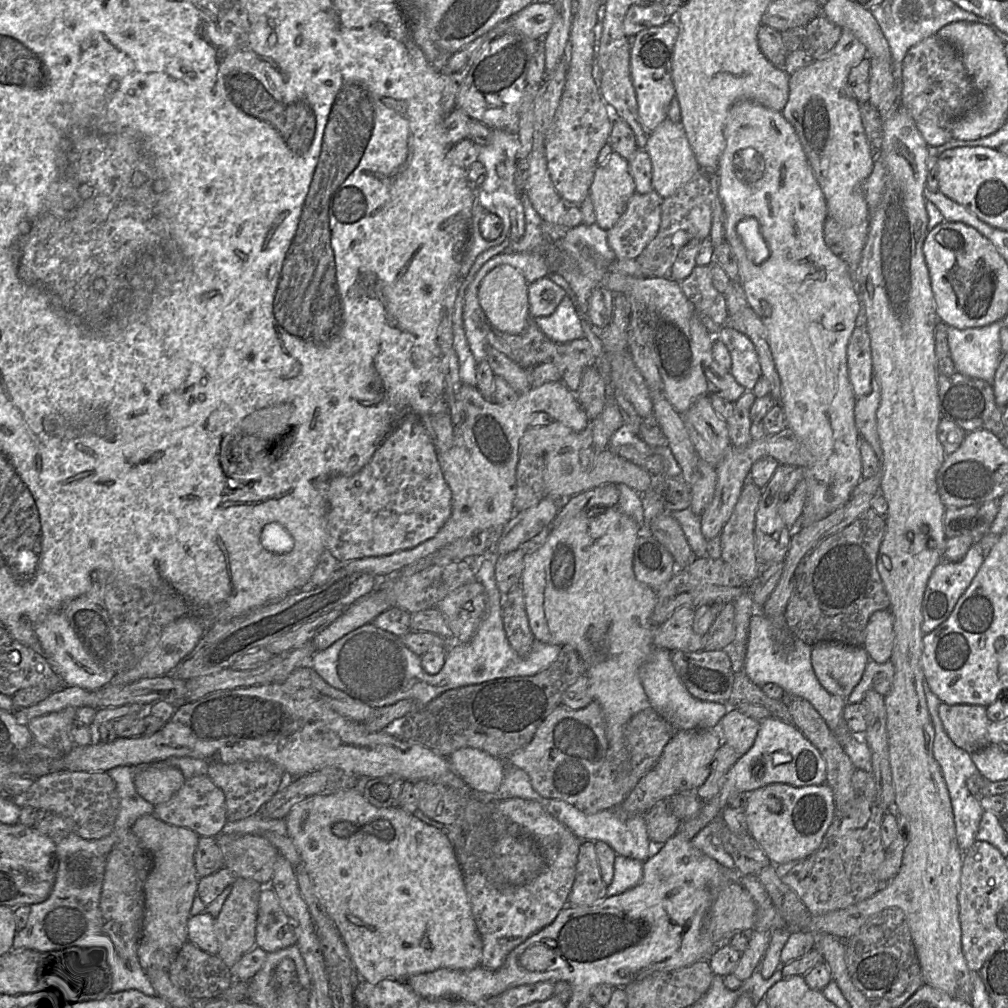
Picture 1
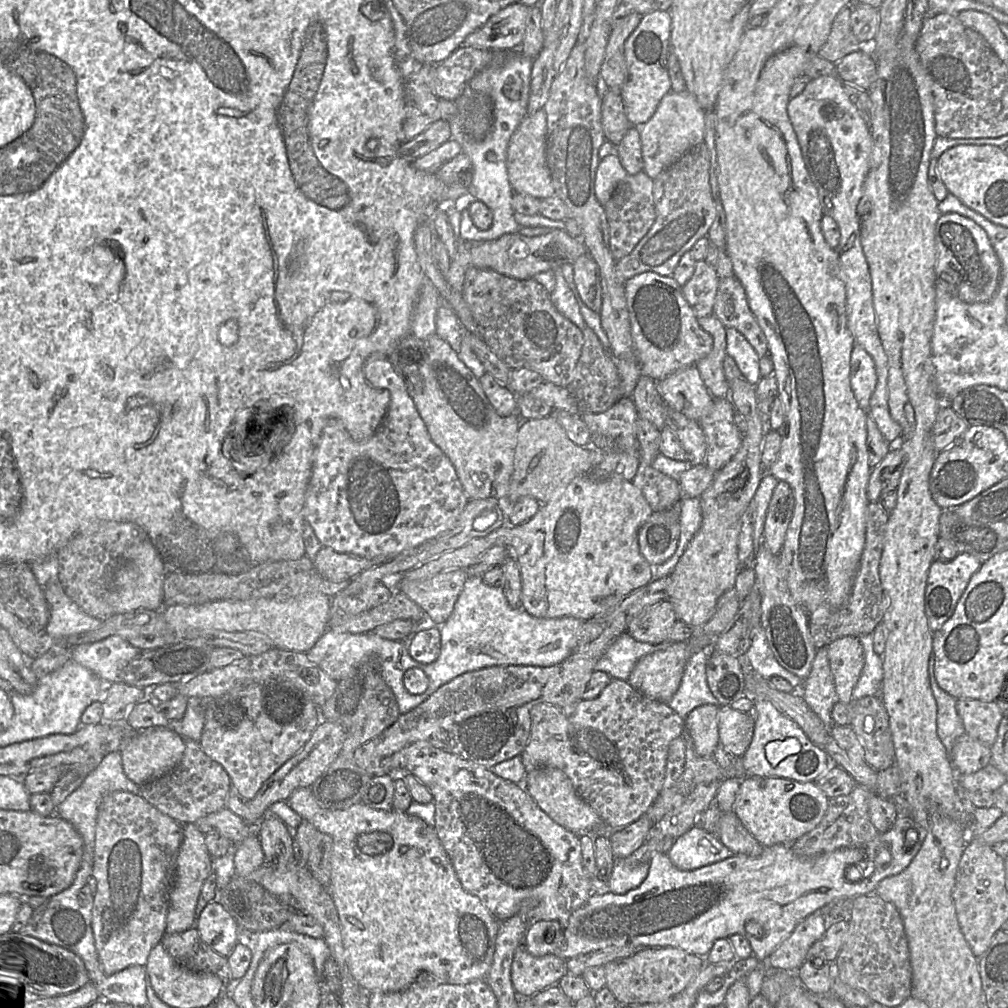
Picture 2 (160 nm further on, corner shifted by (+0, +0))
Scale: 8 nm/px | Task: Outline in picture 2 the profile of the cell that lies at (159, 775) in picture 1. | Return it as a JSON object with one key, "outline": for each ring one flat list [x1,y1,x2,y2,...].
{"outline":[[150,727,145,730,130,730,134,734,120,749,125,775,139,787,173,770,181,761,185,751,185,741,171,727]]}

